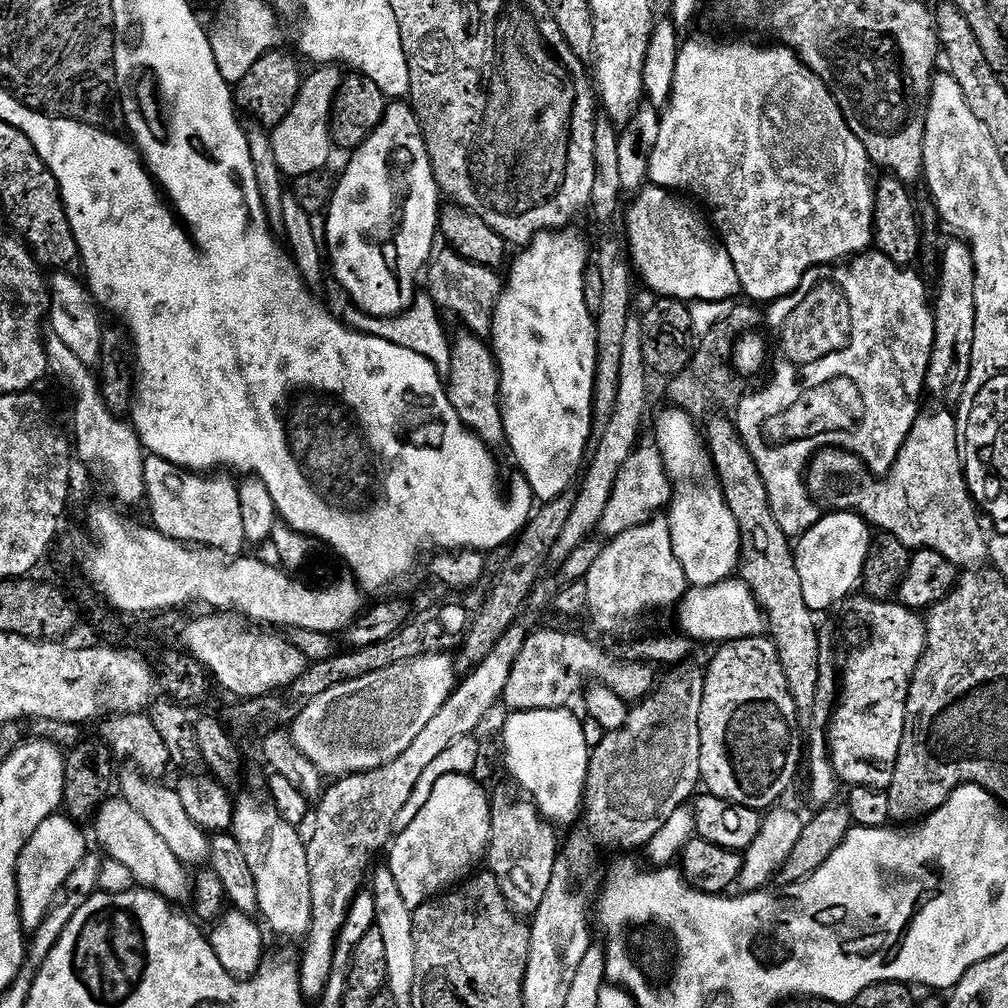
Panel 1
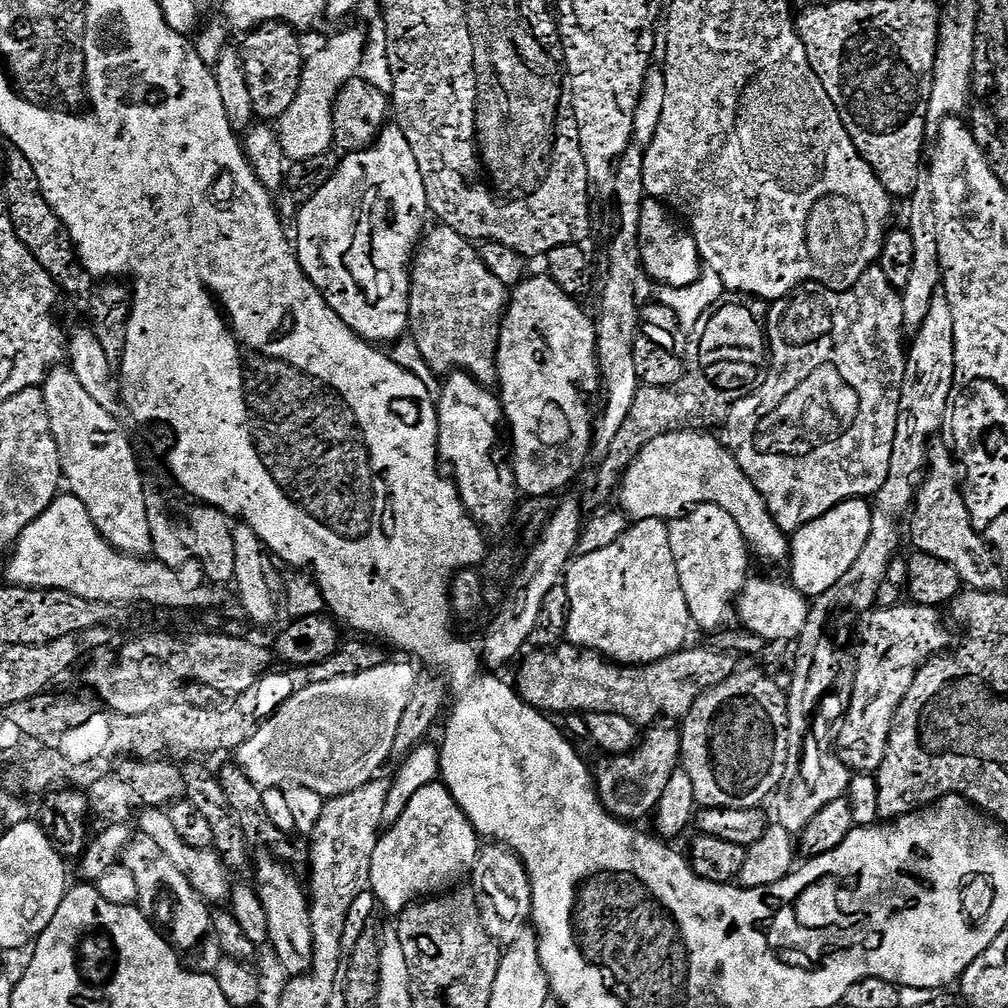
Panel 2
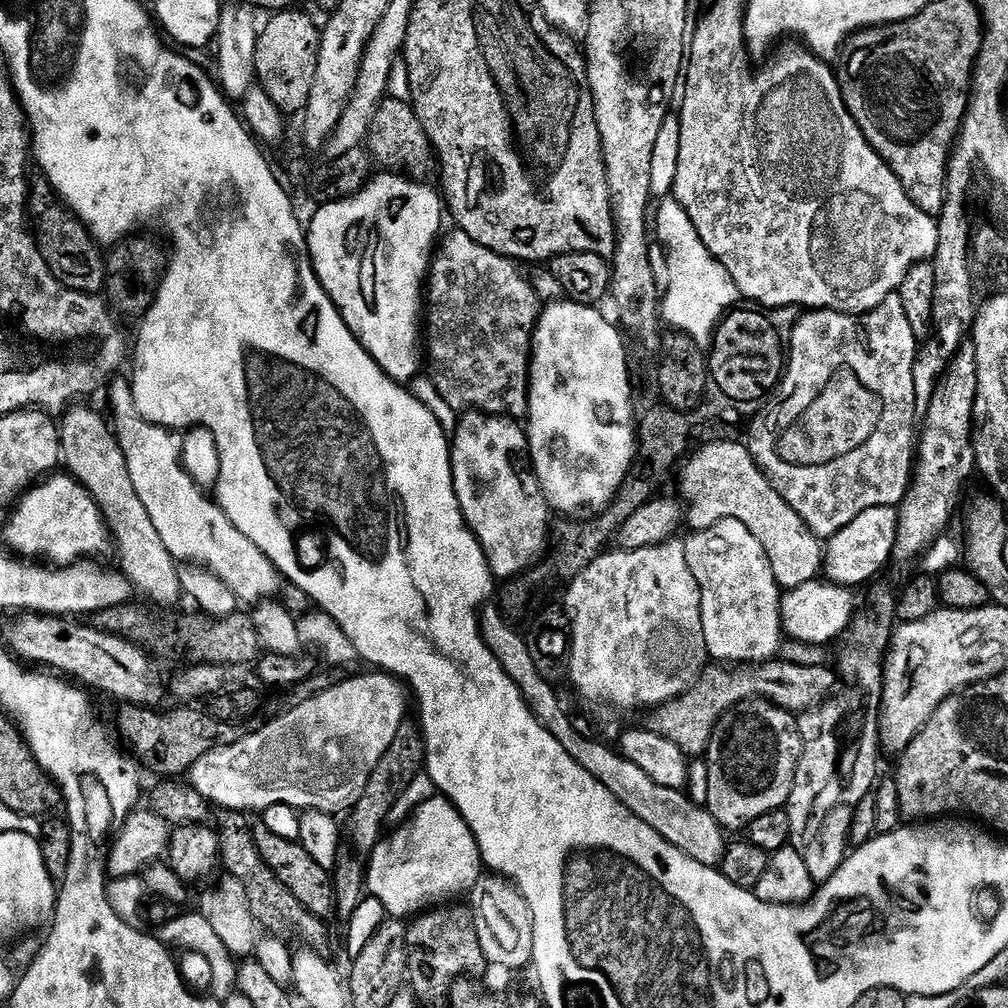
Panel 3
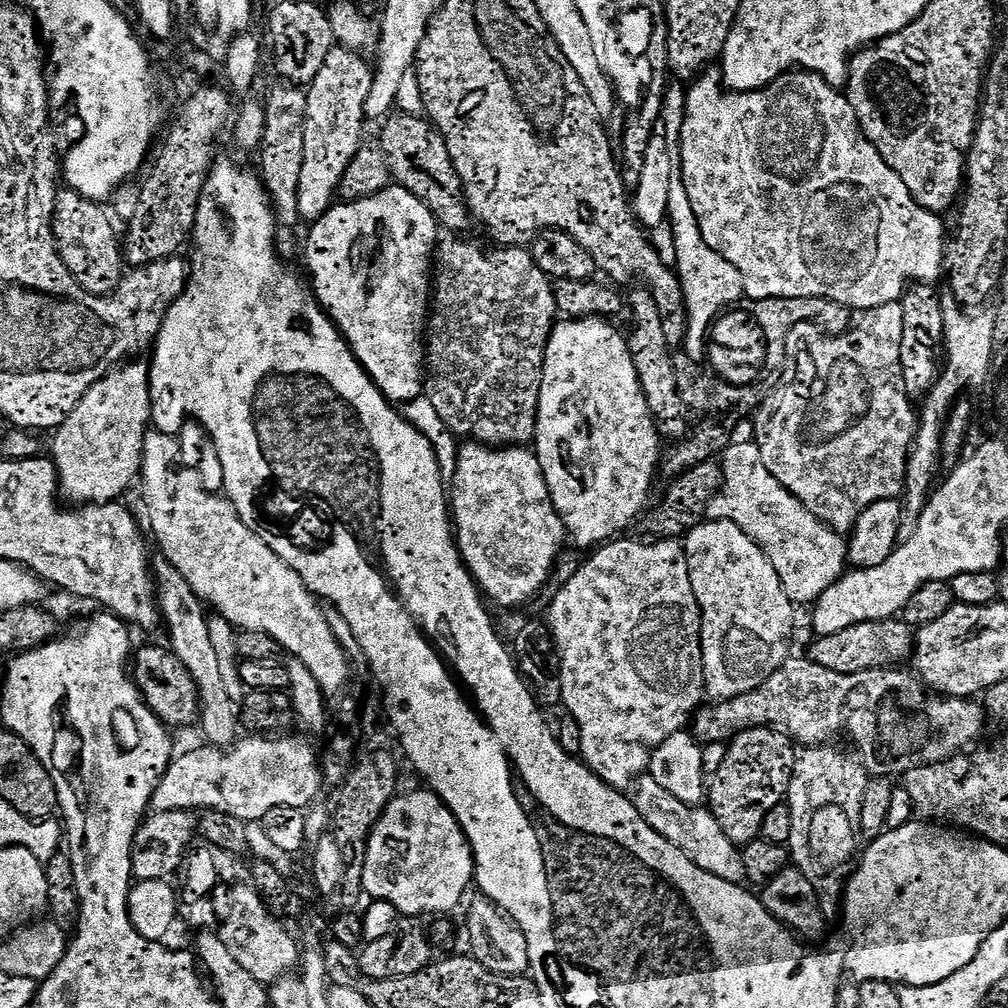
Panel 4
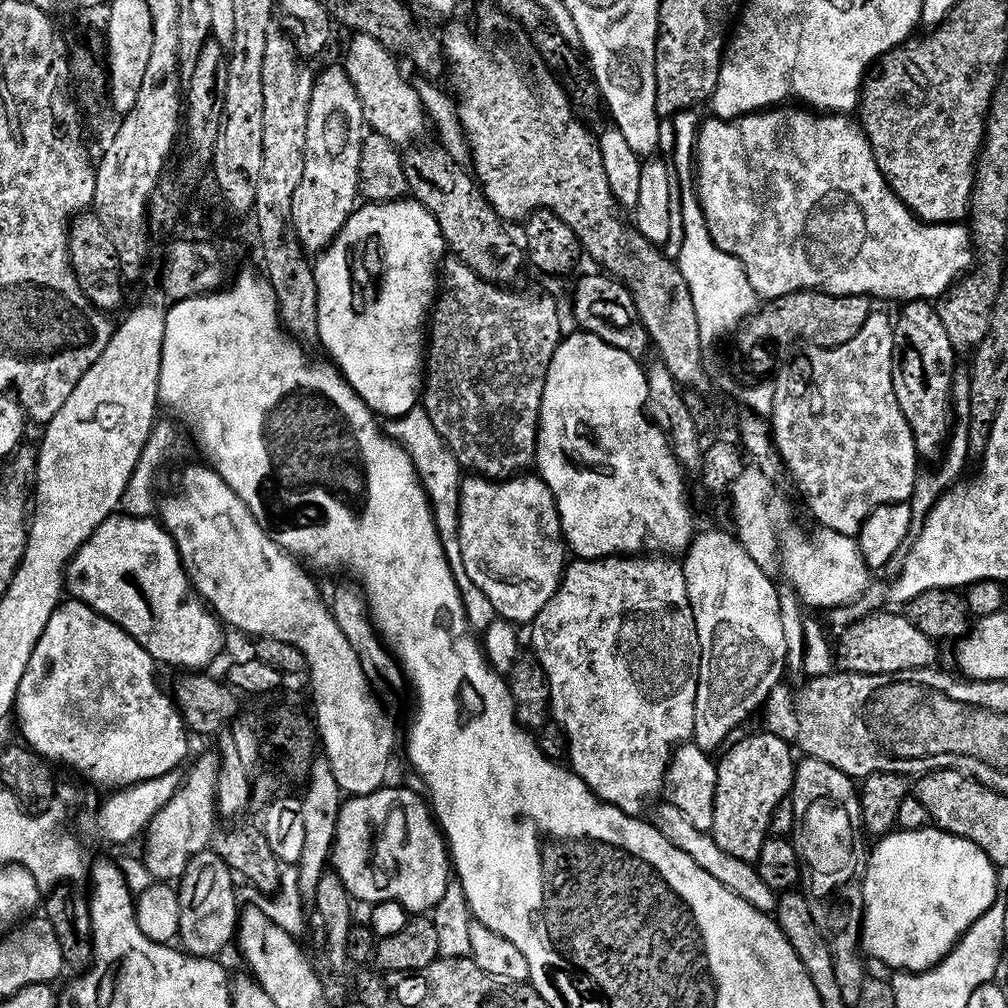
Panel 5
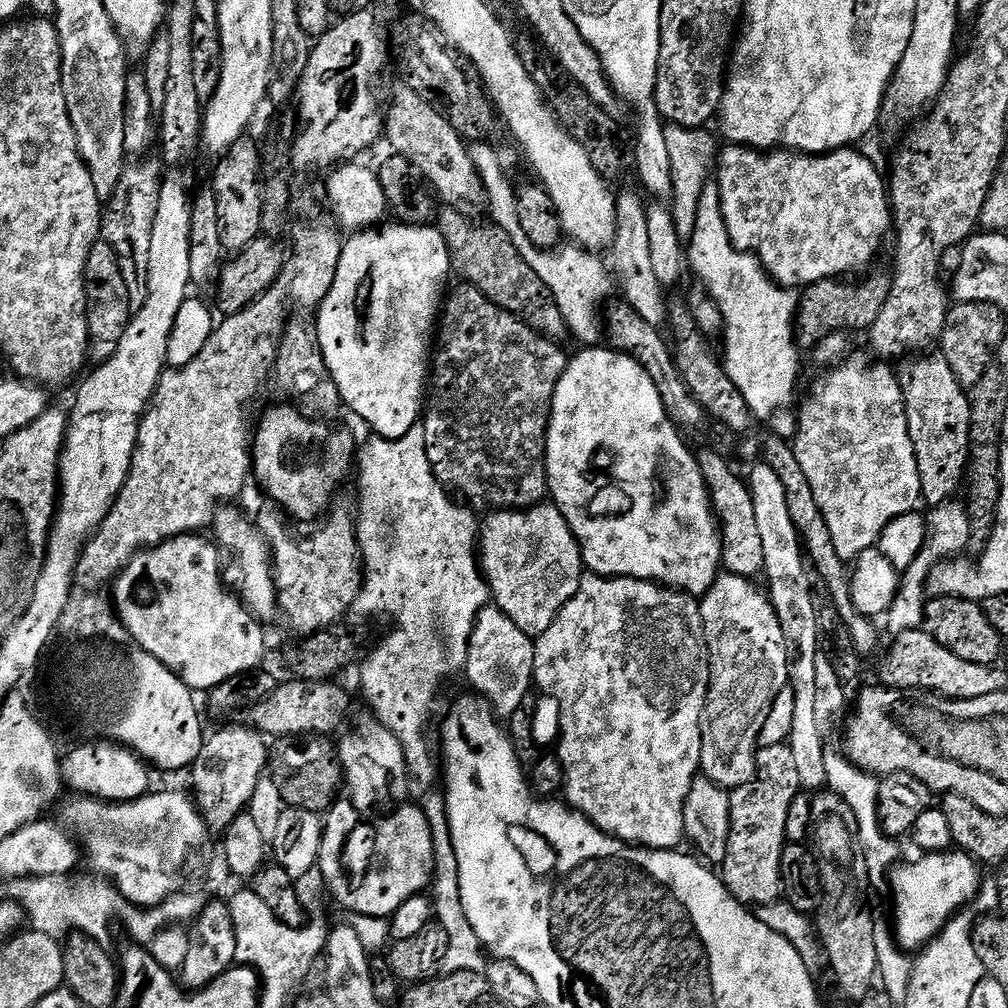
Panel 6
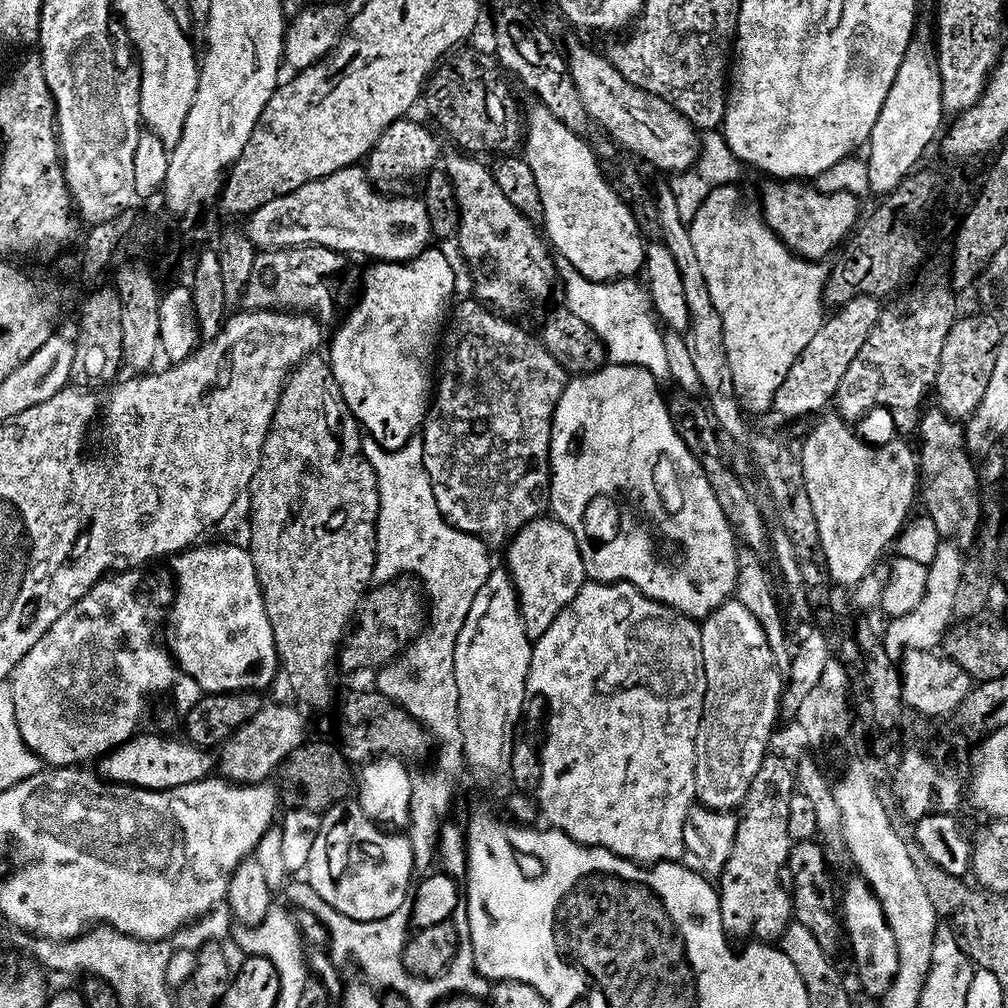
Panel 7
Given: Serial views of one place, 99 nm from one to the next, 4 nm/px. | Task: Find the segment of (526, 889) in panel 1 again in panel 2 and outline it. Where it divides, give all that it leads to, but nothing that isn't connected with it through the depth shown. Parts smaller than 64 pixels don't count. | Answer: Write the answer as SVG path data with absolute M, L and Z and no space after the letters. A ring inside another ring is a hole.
M506 846L483 847L476 857L476 865L470 873L470 884L477 895L477 903L480 905L481 915L485 919L485 925L492 939L506 946L516 941L518 934L527 929L533 908L532 883L529 882L528 871L522 864L520 856Z

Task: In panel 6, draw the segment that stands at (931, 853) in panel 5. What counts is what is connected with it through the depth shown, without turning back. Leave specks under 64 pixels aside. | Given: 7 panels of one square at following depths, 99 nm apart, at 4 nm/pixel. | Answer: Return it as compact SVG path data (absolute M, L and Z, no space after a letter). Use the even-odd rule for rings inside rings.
M937 851L920 857L921 860L916 860L913 864L901 863L891 873L892 896L896 899L894 937L898 945L908 950L920 950L931 943L944 925L960 912L965 903L963 900L967 896L972 898L977 895L982 879L982 872L976 869L977 861L967 852Z

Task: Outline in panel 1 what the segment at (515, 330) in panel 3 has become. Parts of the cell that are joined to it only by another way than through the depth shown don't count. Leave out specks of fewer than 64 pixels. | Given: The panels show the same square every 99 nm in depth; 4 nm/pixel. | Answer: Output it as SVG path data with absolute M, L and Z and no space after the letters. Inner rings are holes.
M437 251L426 265L426 292L441 313L449 312L457 316L468 327L465 329L469 333L480 338L487 337L492 331L492 311L502 291L501 277L496 277L497 273L491 268L483 268L480 264L462 258L459 252L443 251Z

